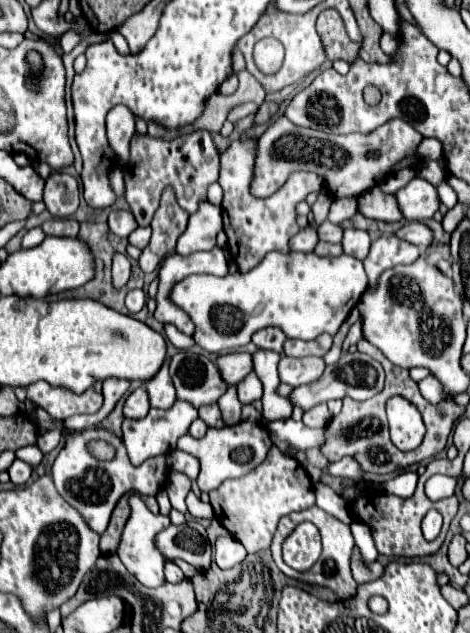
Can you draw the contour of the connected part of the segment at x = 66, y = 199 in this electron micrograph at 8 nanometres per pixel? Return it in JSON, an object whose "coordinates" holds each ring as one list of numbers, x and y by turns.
{"coordinates":[[52,172,46,180,44,202,52,216,72,216,78,208,78,182,66,172]]}

